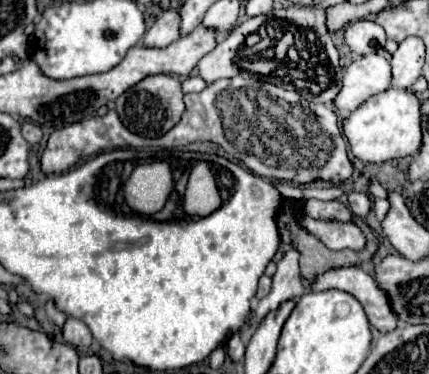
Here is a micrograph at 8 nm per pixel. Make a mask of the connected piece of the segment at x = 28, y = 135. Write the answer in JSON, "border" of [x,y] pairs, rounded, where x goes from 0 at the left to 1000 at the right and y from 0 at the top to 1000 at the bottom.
{"border":[[[58,326],[58,332],[54,332],[54,364],[58,364],[58,374],[63,374],[68,385],[91,385],[96,369],[100,369],[100,353],[96,353],[96,342],[91,342],[86,332]]]}

